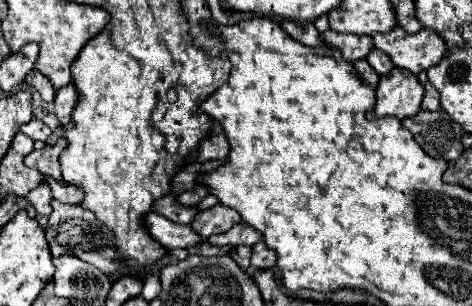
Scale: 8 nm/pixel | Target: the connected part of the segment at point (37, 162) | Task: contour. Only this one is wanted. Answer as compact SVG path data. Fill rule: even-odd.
M61 138L55 146L45 146L43 150L33 150L27 158L25 158L25 166L39 170L43 176L51 176L55 180L63 180L61 178L61 166L59 166L59 156L61 150L65 150L67 140Z

